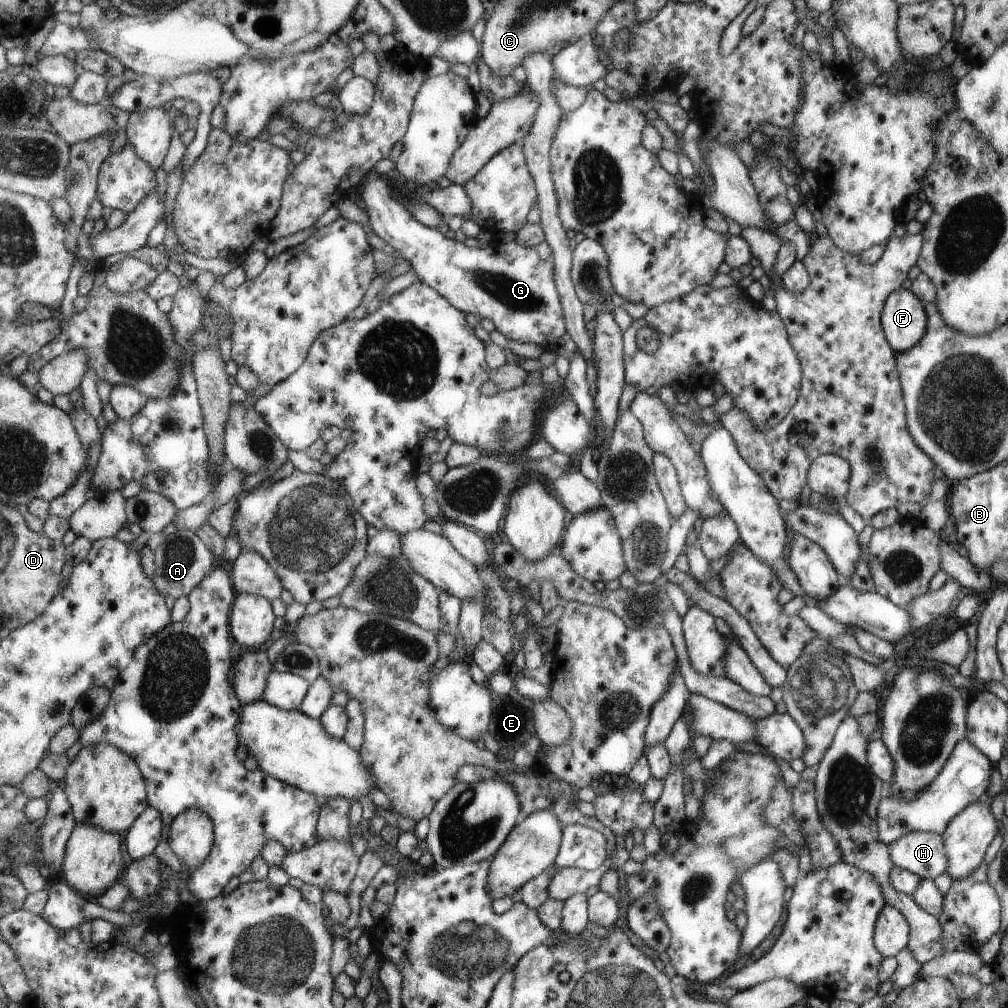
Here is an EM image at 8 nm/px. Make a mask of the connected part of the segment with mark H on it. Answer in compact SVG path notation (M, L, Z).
M910 832L889 846L894 866L908 870L921 879L933 879L947 868L945 843L937 833Z

